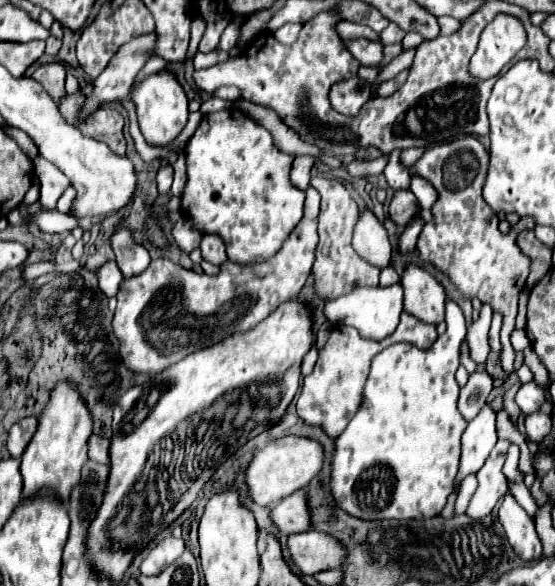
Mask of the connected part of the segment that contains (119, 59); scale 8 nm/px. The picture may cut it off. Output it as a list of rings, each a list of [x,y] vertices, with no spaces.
[[[149,32],[143,36],[135,36],[131,42],[123,44],[123,48],[119,48],[119,52],[111,58],[109,66],[95,80],[93,94],[87,96],[81,118],[89,116],[103,102],[115,102],[115,100],[123,100],[129,96],[135,76],[153,54],[155,38],[157,34]]]

